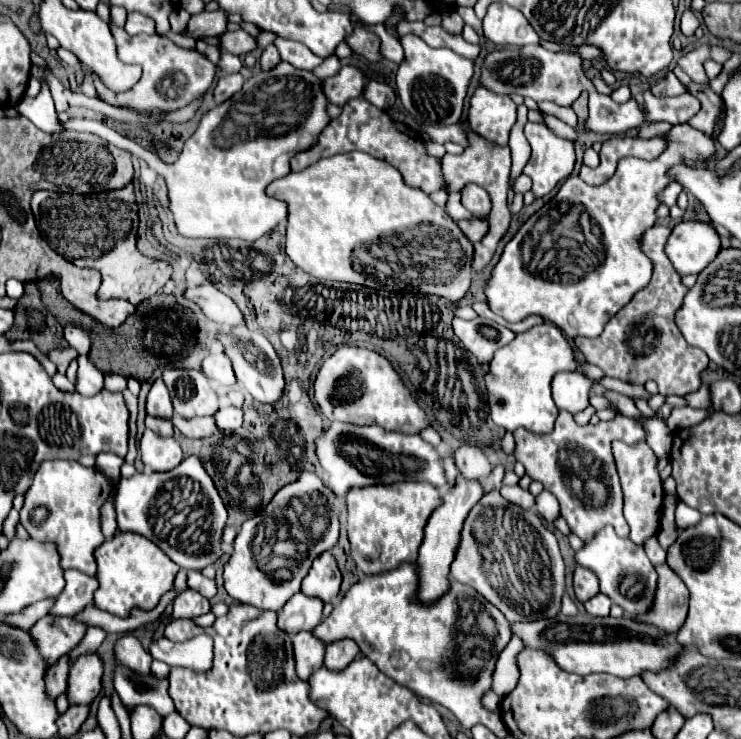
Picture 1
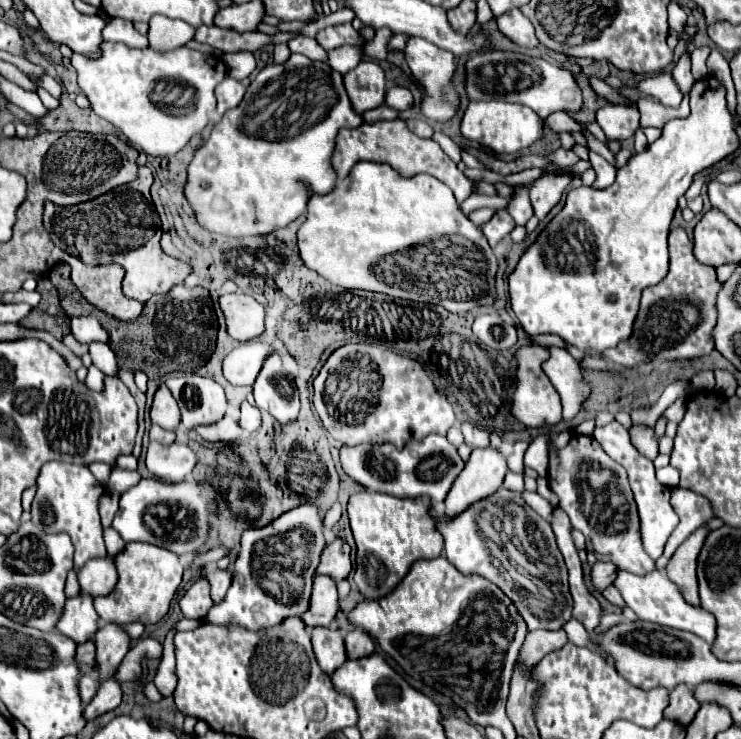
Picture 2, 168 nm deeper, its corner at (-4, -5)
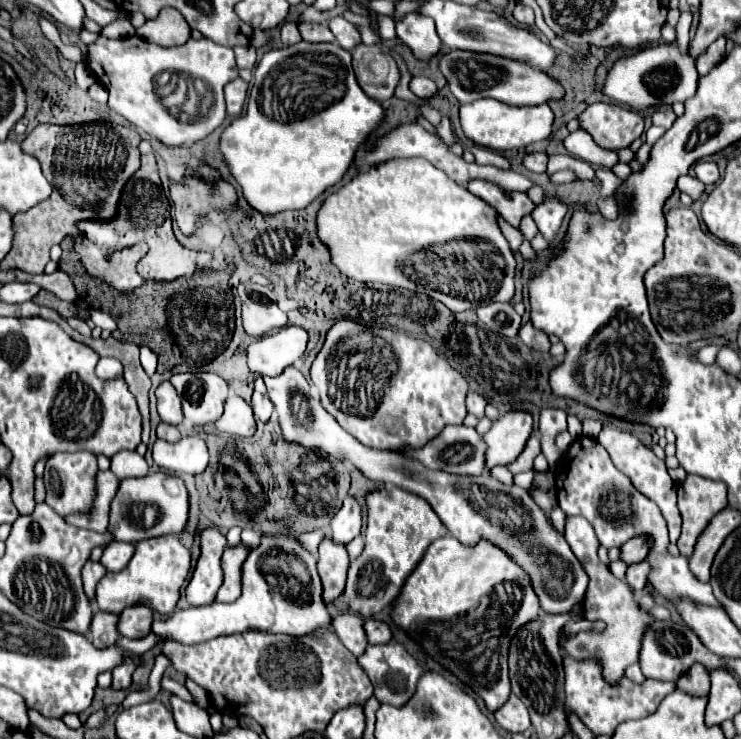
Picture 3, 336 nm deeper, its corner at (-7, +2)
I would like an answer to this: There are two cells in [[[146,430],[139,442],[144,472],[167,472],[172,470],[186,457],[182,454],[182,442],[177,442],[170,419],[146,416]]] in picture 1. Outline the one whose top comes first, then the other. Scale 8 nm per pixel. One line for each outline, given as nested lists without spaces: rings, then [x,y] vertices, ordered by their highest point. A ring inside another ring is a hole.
[[[147,415],[145,424],[146,429],[152,430],[156,435],[160,434],[160,436],[164,437],[173,437],[174,435],[174,430],[172,428],[173,424],[170,422],[170,419]]]
[[[145,430],[139,442],[139,454],[141,454],[144,472],[167,472],[172,470],[186,457],[182,454],[182,442],[177,442],[174,437],[164,437]]]

